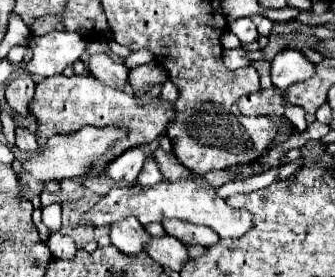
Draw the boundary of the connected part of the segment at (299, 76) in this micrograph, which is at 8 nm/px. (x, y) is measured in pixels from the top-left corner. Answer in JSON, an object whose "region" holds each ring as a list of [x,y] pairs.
{"region":[[[296,49],[280,51],[272,61],[272,83],[286,89],[298,81],[306,81],[316,75],[316,65],[310,63],[304,53]]]}

